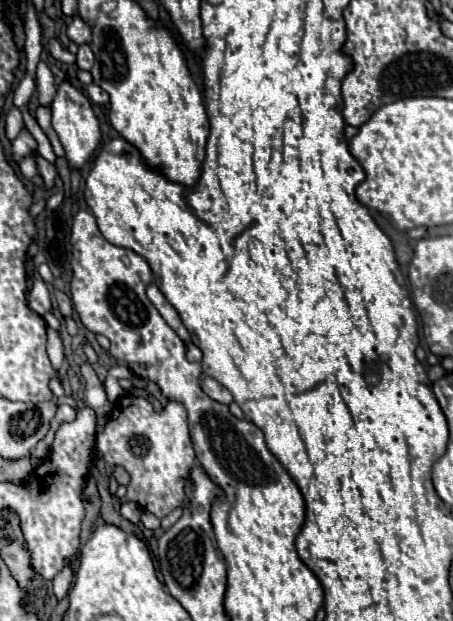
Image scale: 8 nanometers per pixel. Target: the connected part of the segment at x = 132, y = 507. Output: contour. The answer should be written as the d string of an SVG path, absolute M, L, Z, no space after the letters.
M128 502L120 507L120 514L123 518L131 521L134 524L138 524L141 519L142 509L138 504L134 502Z

